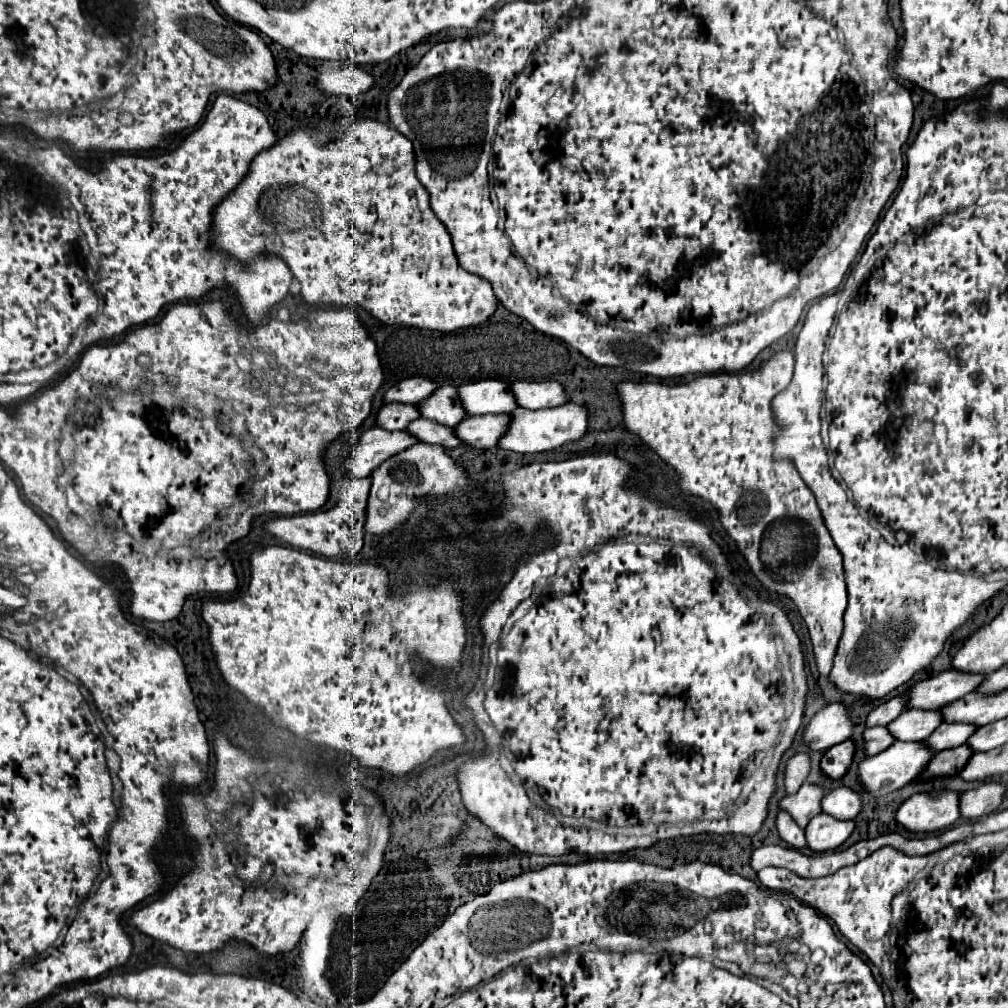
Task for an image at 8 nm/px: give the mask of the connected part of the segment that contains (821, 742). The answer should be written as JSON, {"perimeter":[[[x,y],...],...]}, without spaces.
{"perimeter":[[[839,702],[825,706],[819,710],[803,732],[803,742],[817,752],[825,752],[827,748],[841,744],[851,736],[851,720],[847,718],[847,708]]]}

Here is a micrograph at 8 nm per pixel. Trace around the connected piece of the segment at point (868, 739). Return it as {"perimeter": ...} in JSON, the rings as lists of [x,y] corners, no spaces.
{"perimeter":[[[875,726],[875,728],[867,728],[863,732],[863,750],[865,756],[873,756],[883,752],[885,748],[889,748],[895,740],[889,736],[889,730],[885,726]]]}

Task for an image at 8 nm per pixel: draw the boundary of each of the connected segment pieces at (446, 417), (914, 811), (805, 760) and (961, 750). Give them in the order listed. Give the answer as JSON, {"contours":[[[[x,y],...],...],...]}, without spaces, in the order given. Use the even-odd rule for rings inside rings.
{"contours":[[[[455,386],[437,388],[437,392],[427,396],[425,400],[421,400],[417,404],[417,408],[423,418],[445,424],[445,426],[455,426],[457,422],[461,422],[467,416],[465,410],[461,408],[461,404],[457,404]]],[[[947,790],[913,794],[899,806],[895,820],[913,834],[945,830],[959,820],[959,794]]],[[[795,754],[795,756],[791,756],[787,760],[785,772],[783,772],[787,794],[797,792],[799,786],[805,782],[807,774],[809,774],[809,756],[807,754]]],[[[957,746],[957,748],[951,748],[951,750],[941,750],[937,752],[931,762],[927,764],[927,768],[919,774],[919,782],[929,782],[937,776],[955,776],[969,760],[973,752],[969,752],[969,748],[963,746]]]]}

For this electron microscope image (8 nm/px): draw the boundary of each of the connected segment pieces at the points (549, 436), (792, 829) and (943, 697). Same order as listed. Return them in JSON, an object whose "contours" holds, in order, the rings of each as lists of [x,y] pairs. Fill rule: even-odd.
{"contours":[[[[563,404],[563,406],[557,406],[557,408],[547,408],[547,410],[515,408],[509,416],[511,416],[509,428],[499,438],[497,448],[521,452],[521,454],[547,452],[547,450],[553,450],[557,446],[563,446],[565,442],[579,440],[585,434],[585,428],[587,428],[587,412],[585,412],[585,408],[581,408],[577,404]]],[[[779,812],[777,816],[777,834],[791,848],[805,848],[805,832],[793,820],[789,820],[787,812]]],[[[945,670],[939,674],[931,674],[923,680],[917,680],[907,692],[907,710],[909,708],[941,708],[941,704],[949,704],[969,692],[977,684],[981,684],[985,676],[969,676],[957,670]]]]}

